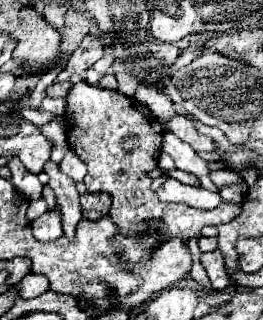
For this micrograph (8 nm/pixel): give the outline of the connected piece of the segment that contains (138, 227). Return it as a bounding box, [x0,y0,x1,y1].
[65,81,241,263]

